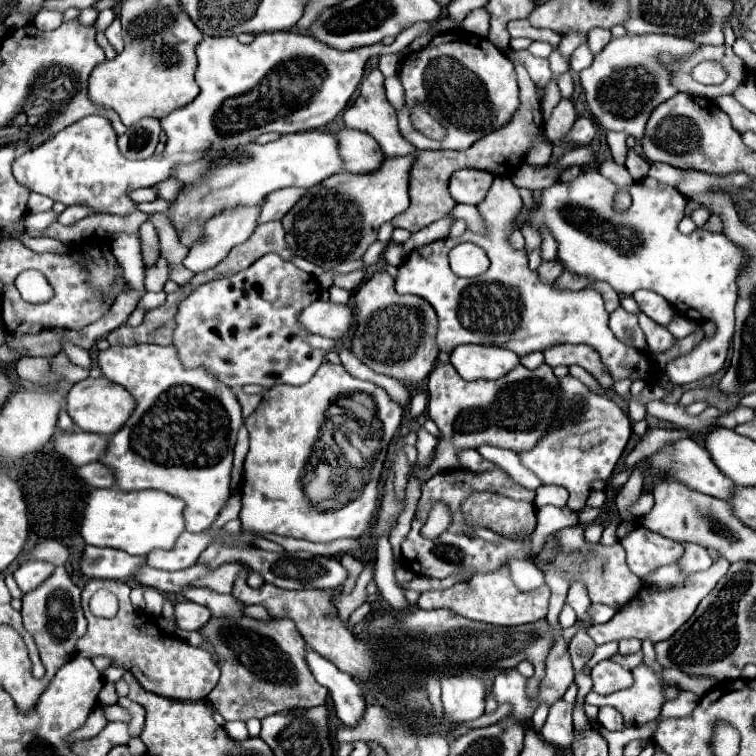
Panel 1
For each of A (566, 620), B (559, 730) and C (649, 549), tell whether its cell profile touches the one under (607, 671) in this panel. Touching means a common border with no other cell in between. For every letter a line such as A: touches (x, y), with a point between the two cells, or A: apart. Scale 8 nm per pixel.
A: apart
B: apart
C: apart

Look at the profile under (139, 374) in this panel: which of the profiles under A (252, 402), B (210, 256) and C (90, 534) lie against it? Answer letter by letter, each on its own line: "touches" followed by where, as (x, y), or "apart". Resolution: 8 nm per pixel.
A: touches (240, 404)
B: apart
C: touches (162, 491)

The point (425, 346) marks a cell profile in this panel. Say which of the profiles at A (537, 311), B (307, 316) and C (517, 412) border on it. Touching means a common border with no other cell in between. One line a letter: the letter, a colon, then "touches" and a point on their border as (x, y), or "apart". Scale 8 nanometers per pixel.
A: touches (428, 303)
B: touches (353, 313)
C: touches (432, 369)

